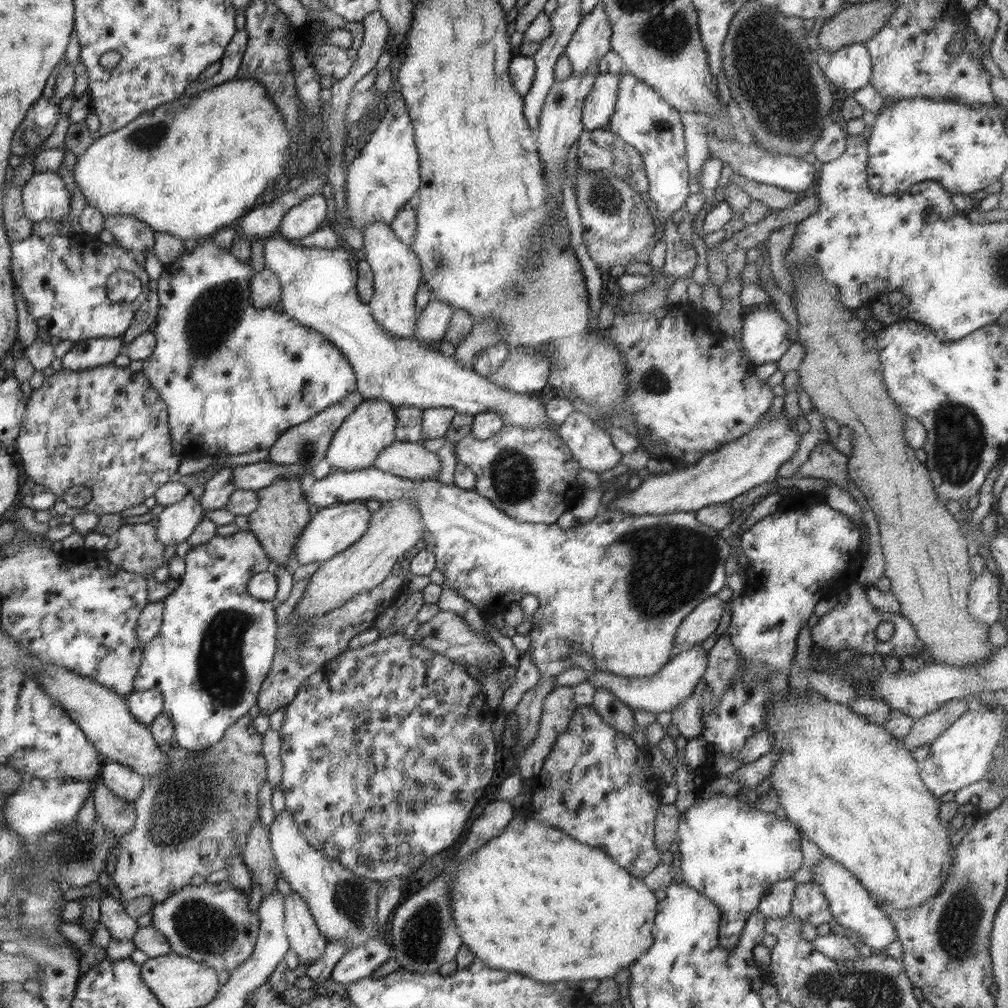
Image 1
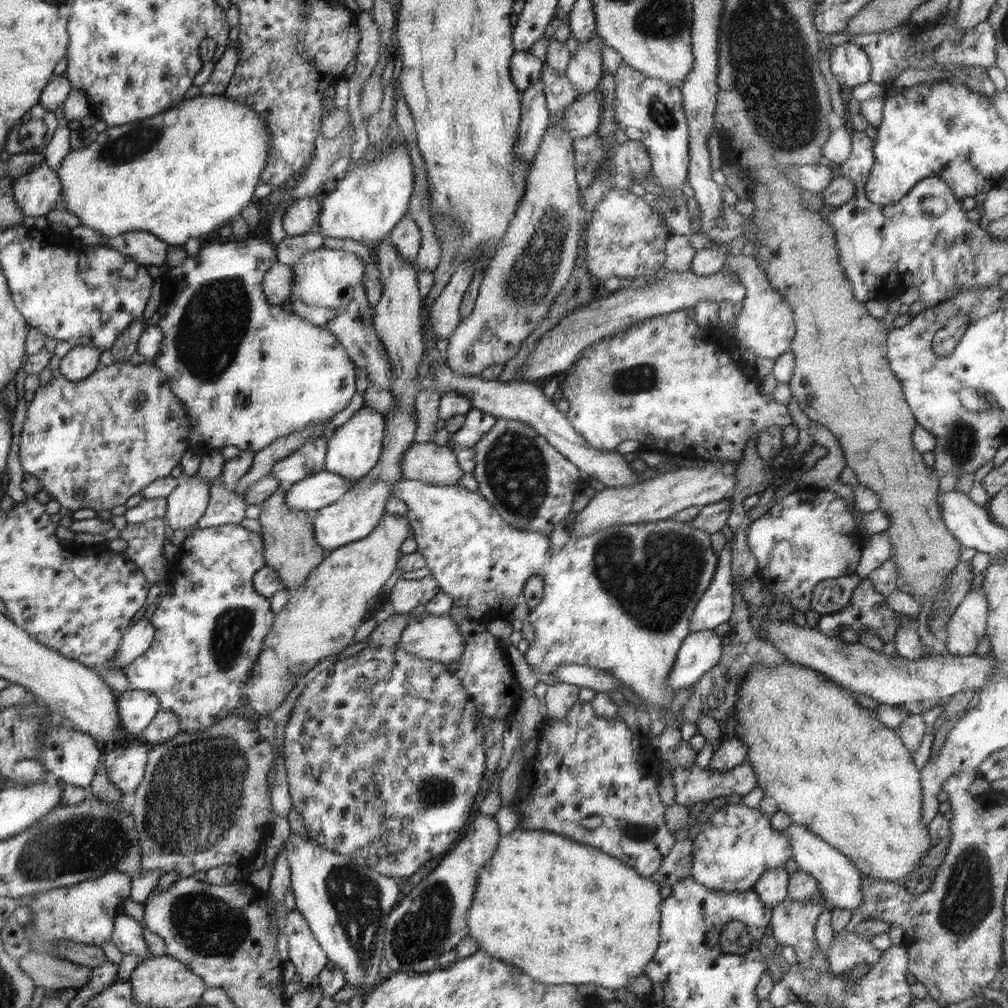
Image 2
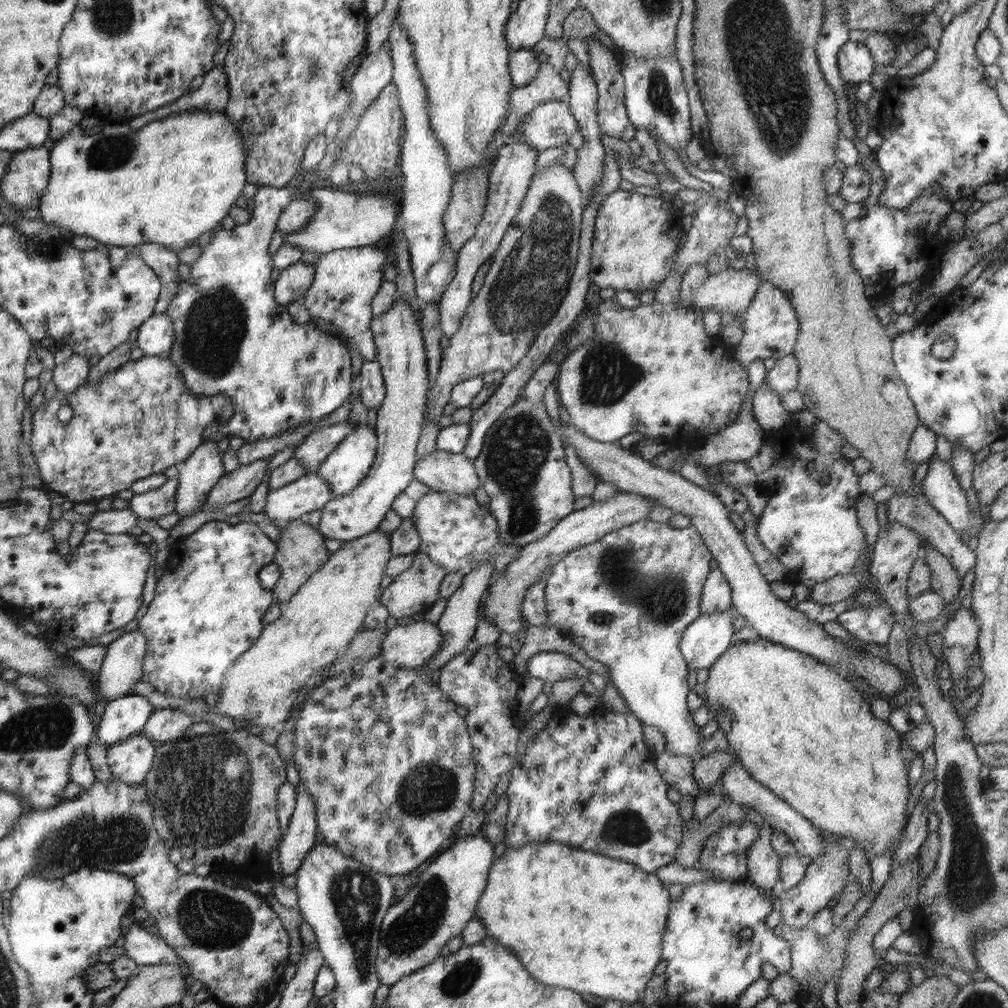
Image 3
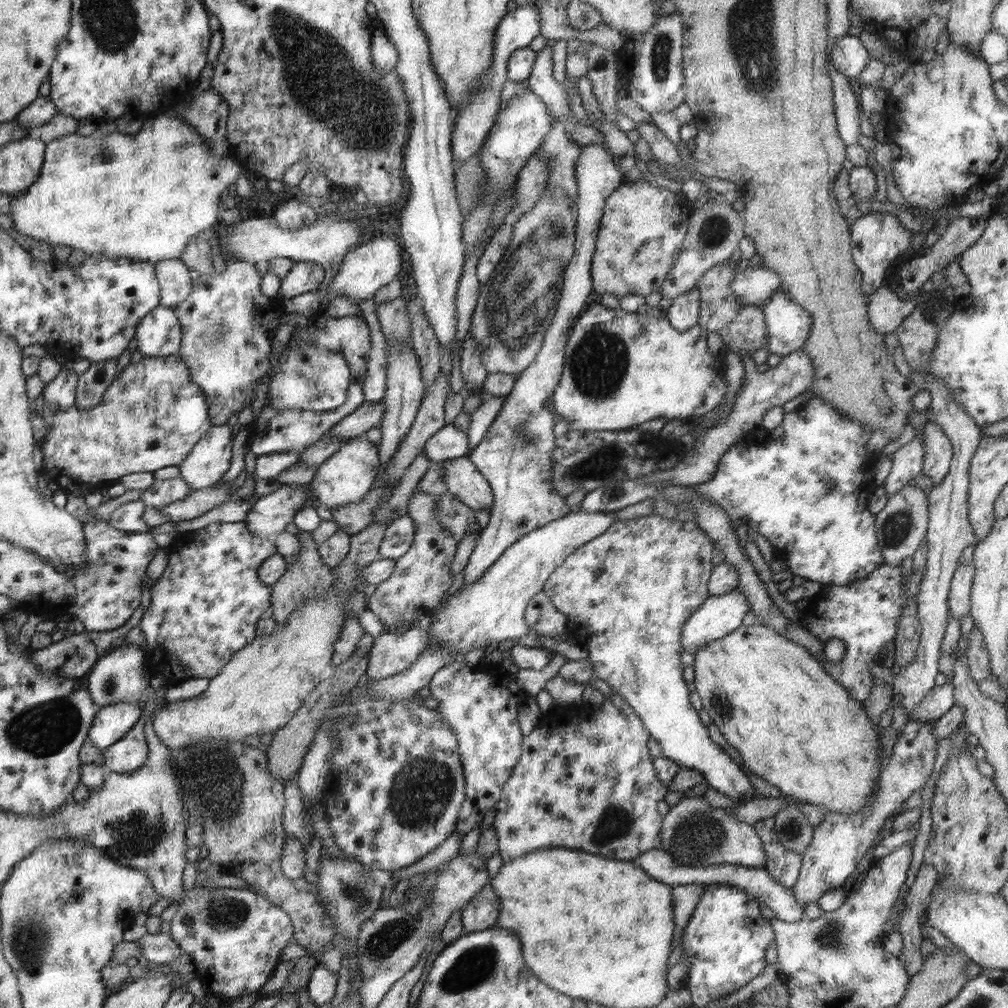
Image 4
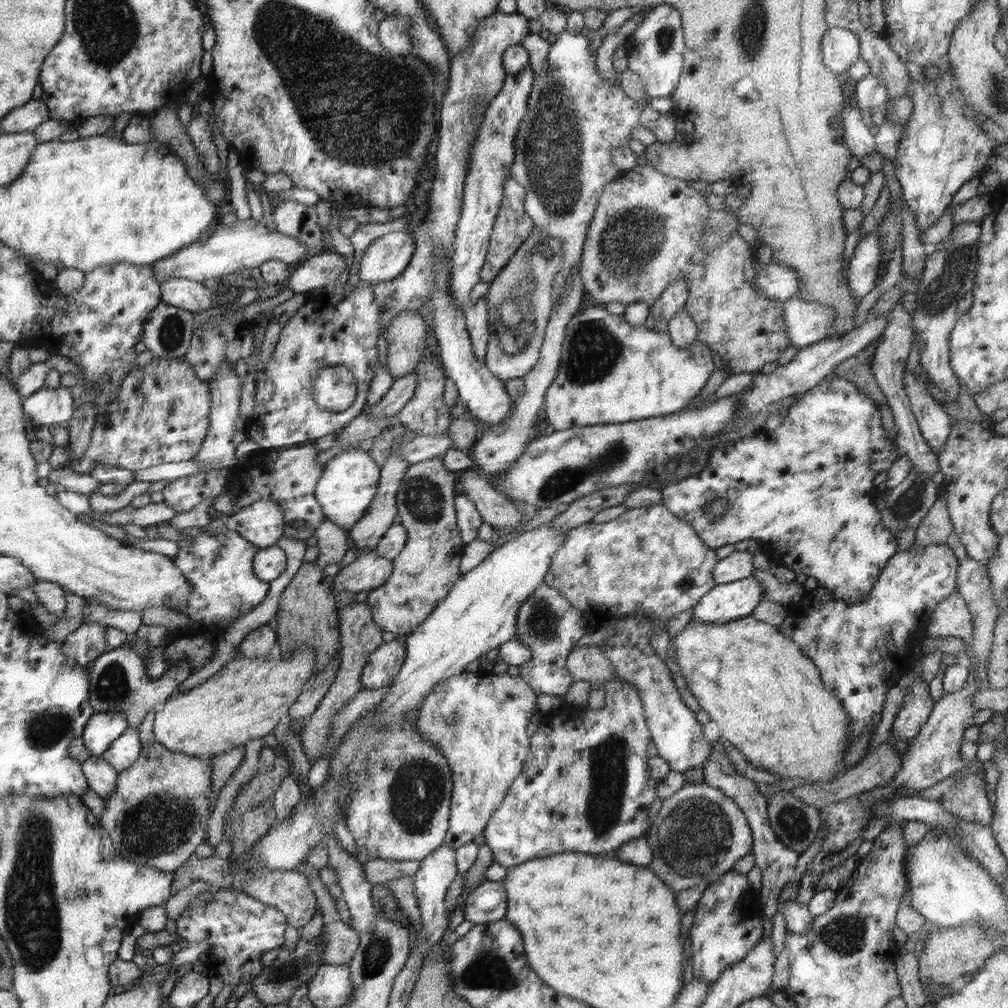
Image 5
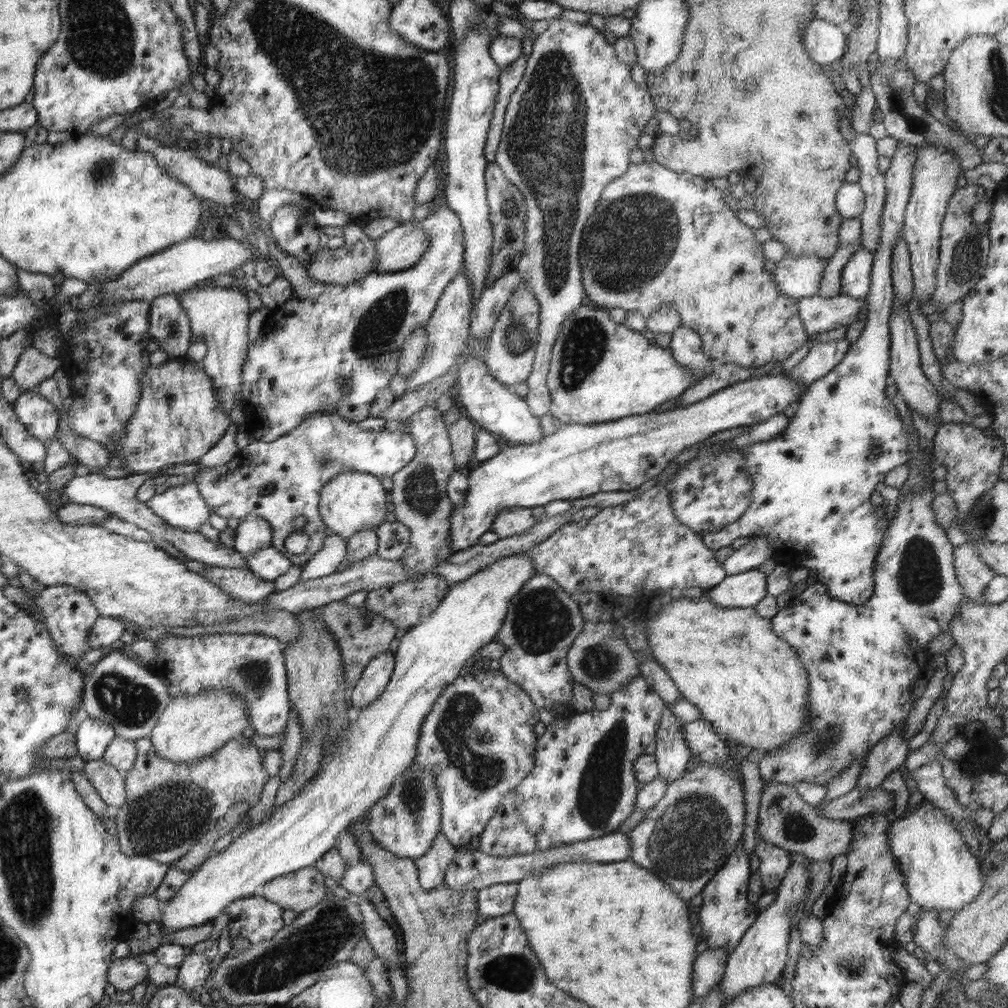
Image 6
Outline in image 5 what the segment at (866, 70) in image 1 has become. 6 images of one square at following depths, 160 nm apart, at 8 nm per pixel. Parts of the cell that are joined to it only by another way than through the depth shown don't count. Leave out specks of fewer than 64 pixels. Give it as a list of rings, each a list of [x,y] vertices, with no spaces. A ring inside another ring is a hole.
[[[829,27],[822,38],[822,60],[823,63],[834,74],[844,77],[847,68],[860,57],[861,43],[856,34],[852,31],[840,28]]]

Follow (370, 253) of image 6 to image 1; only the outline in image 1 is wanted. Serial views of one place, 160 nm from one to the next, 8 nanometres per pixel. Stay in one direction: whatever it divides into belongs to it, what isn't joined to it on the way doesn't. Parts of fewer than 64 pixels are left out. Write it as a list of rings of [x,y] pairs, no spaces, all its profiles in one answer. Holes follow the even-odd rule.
[[[264,269],[251,276],[251,302],[260,310],[278,308],[282,302],[280,280],[272,270]]]

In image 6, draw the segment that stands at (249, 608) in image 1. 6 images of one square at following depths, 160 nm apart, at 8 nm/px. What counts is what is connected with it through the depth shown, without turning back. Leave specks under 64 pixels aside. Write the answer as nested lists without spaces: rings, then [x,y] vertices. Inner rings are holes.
[[[207,566],[204,578],[216,583],[223,591],[241,603],[262,601],[276,592],[274,581],[262,579],[249,567],[232,568],[231,566]]]

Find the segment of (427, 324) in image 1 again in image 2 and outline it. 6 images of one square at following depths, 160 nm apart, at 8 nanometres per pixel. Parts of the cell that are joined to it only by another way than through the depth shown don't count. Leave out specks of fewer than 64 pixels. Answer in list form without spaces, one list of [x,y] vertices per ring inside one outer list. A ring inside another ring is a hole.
[[[470,262],[457,266],[456,273],[428,310],[428,321],[440,339],[448,338],[460,322],[460,306],[472,283],[472,269]]]

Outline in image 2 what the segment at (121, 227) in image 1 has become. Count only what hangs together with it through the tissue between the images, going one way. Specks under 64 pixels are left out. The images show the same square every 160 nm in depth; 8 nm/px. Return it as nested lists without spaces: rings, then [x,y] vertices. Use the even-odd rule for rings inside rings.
[[[133,230],[114,239],[108,239],[108,246],[122,251],[140,265],[161,267],[166,264],[168,244],[145,230]]]

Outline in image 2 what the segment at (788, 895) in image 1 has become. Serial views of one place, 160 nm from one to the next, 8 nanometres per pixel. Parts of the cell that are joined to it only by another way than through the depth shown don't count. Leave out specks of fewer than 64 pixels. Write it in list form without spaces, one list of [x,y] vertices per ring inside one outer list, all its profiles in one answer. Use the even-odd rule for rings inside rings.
[[[776,868],[767,870],[753,886],[753,891],[758,894],[760,900],[774,908],[779,905],[784,898],[788,896],[788,877],[790,874],[785,868]]]

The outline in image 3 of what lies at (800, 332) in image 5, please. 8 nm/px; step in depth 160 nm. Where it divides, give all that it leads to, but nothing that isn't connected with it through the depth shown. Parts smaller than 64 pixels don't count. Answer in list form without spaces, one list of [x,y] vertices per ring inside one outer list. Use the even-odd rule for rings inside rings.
[[[760,280],[760,287],[743,314],[742,328],[743,337],[732,347],[732,351],[733,357],[745,368],[754,360],[773,358],[777,361],[792,354],[800,331],[792,301],[783,290],[764,280]]]

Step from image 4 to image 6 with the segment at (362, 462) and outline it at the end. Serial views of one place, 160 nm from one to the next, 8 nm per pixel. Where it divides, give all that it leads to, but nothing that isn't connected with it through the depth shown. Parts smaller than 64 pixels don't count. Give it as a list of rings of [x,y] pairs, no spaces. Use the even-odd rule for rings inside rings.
[[[345,470],[338,473],[327,485],[324,485],[324,498],[319,500],[319,510],[324,510],[324,523],[342,537],[377,528],[386,520],[386,490],[380,484],[380,477],[357,470]]]

